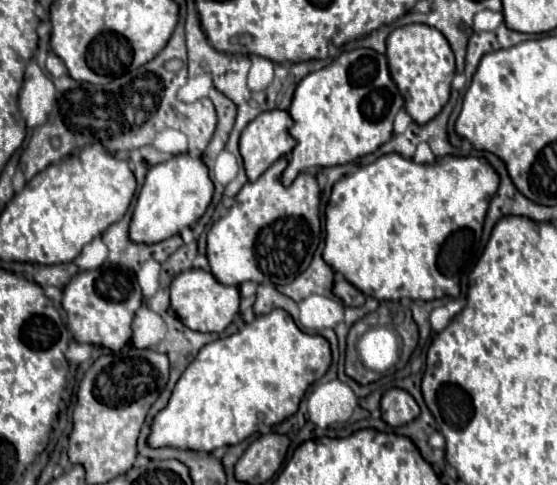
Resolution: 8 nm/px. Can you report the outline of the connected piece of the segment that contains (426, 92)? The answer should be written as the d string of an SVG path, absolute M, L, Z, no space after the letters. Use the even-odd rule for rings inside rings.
M412 23L394 29L388 35L386 45L388 45L386 55L388 55L390 73L400 93L404 95L406 111L414 121L424 125L426 121L430 121L440 113L440 109L446 105L450 97L450 83L456 73L456 63L450 43L436 27L424 23Z

